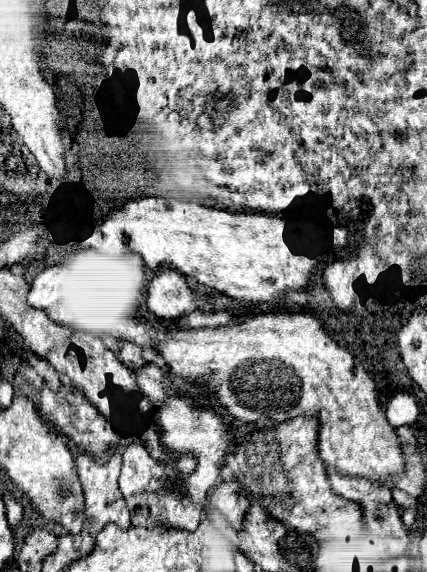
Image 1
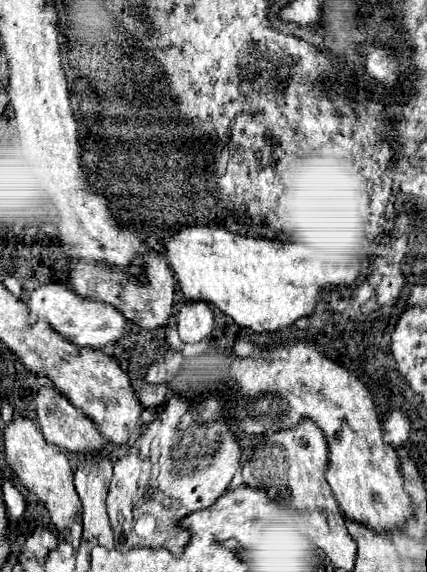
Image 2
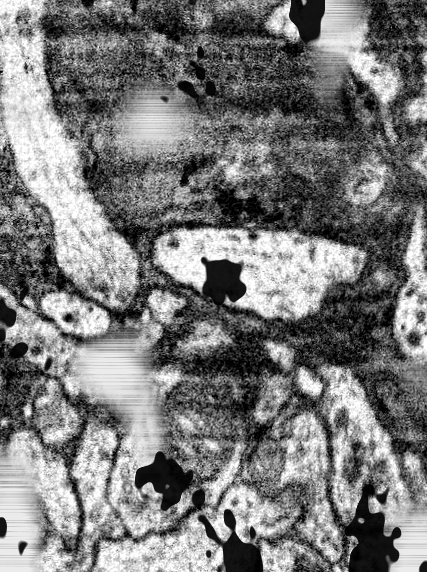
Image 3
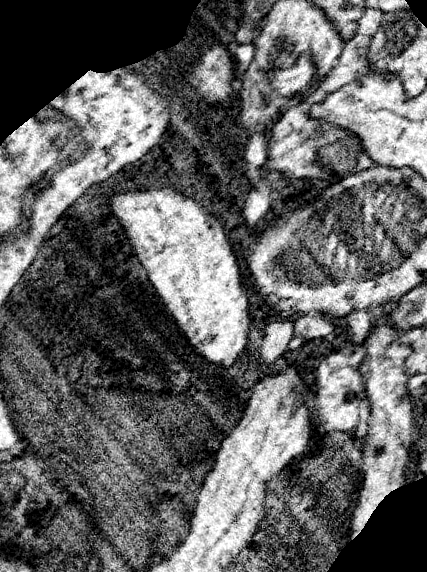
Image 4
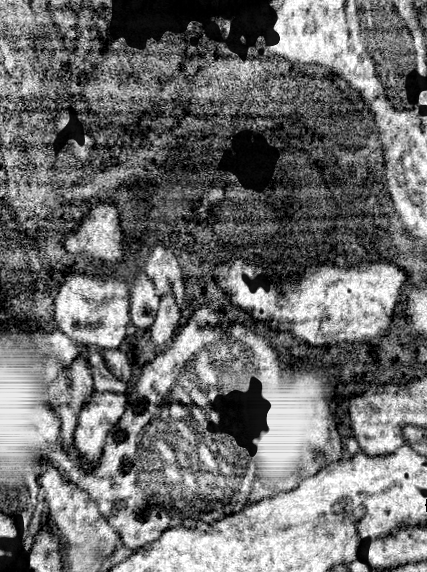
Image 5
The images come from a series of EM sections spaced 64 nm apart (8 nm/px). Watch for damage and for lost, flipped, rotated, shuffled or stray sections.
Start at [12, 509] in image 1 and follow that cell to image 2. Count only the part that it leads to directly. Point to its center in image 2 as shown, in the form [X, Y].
[13, 499]

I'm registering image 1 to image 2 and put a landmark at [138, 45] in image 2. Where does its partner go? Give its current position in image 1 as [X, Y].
[121, 46]

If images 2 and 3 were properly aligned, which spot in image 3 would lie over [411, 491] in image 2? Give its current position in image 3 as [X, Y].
[406, 481]

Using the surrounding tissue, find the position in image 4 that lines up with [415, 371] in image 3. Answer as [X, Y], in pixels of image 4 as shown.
[182, 87]

